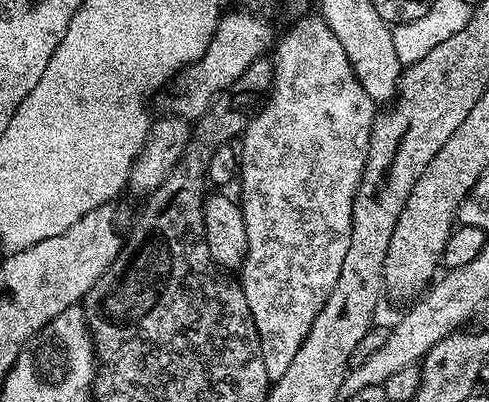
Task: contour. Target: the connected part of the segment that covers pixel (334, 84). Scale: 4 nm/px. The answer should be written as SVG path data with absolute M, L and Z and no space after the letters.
M321 16L300 19L279 40L278 47L274 50L274 58L272 57L272 65L274 81L268 91L270 99L263 104L262 111L255 118L253 115L245 123L240 135L240 143L242 142L242 150L240 146L240 183L242 182L240 205L244 216L244 228L248 228L248 248L240 271L240 285L248 300L248 308L252 312L256 332L260 336L264 368L271 380L277 380L280 376L284 376L284 372L288 372L288 364L292 364L296 352L300 352L300 346L304 344L304 340L312 328L312 320L316 320L316 316L320 312L320 308L324 308L332 288L336 288L336 279L340 277L344 256L348 256L348 244L352 236L352 204L356 200L356 192L362 182L364 164L368 160L368 144L376 117L376 103L370 99L368 92L364 92L360 80L356 80L356 72L344 52L344 47L341 46L340 40L336 40L336 36L332 36L332 28L328 28L328 24Z

